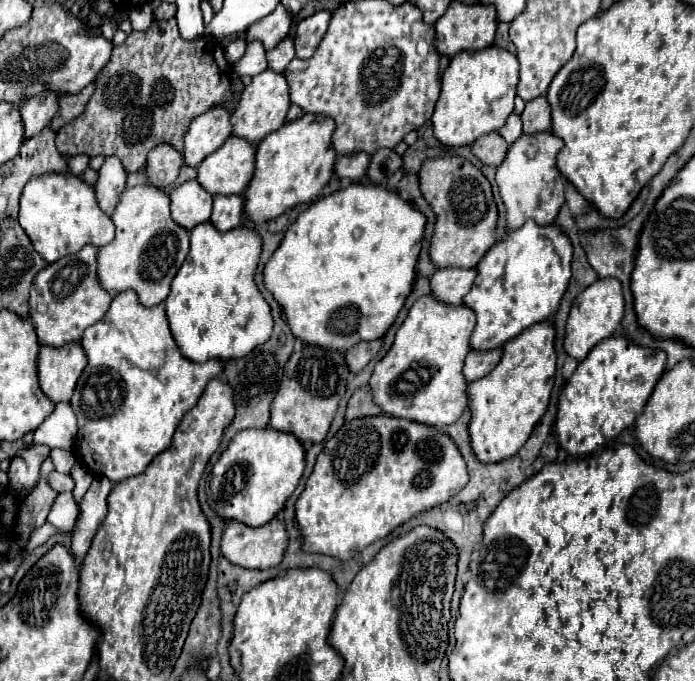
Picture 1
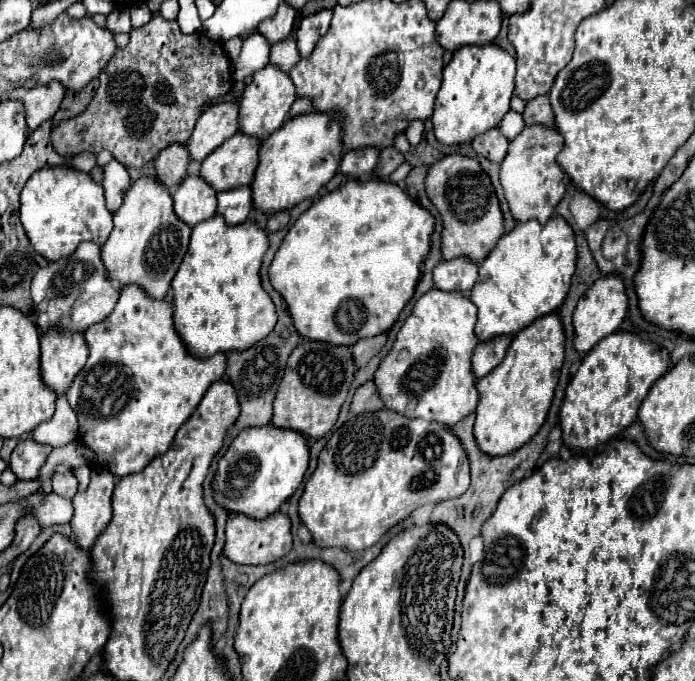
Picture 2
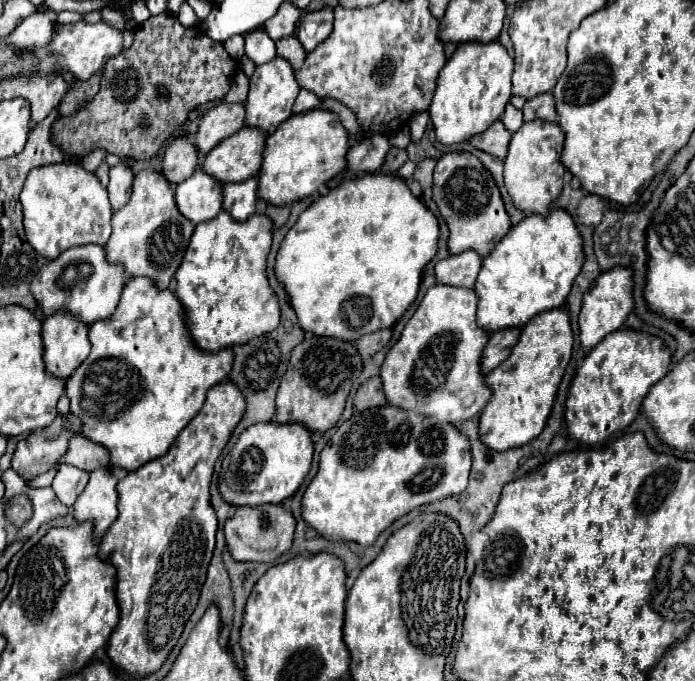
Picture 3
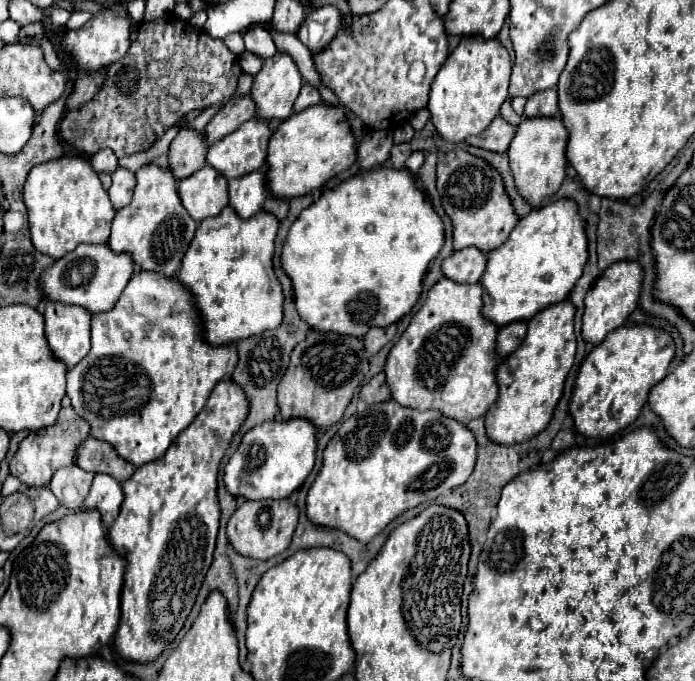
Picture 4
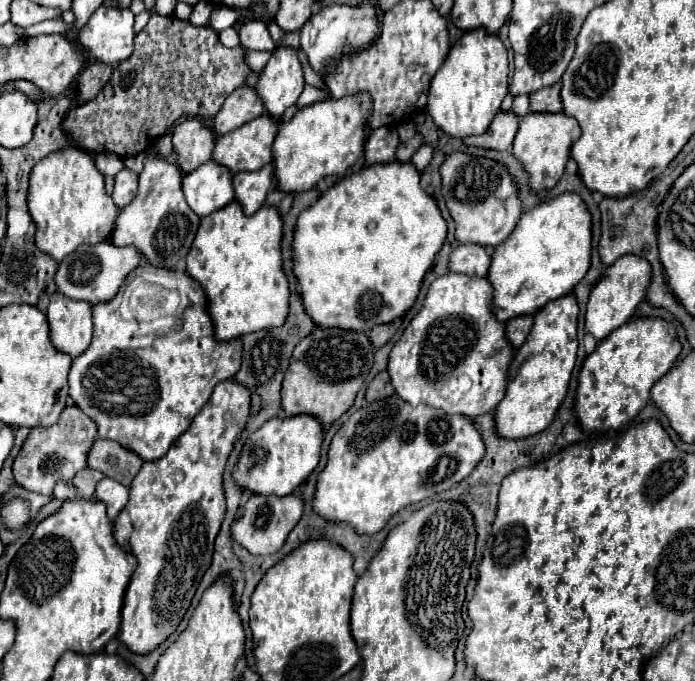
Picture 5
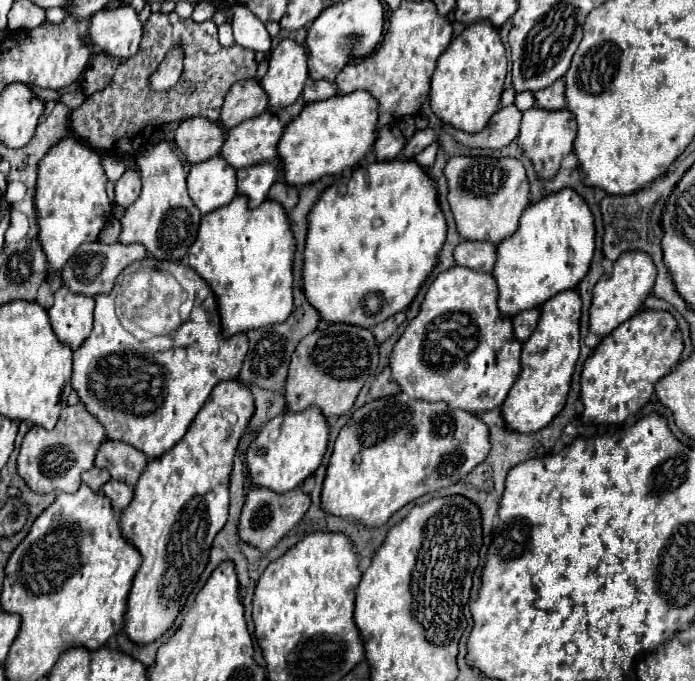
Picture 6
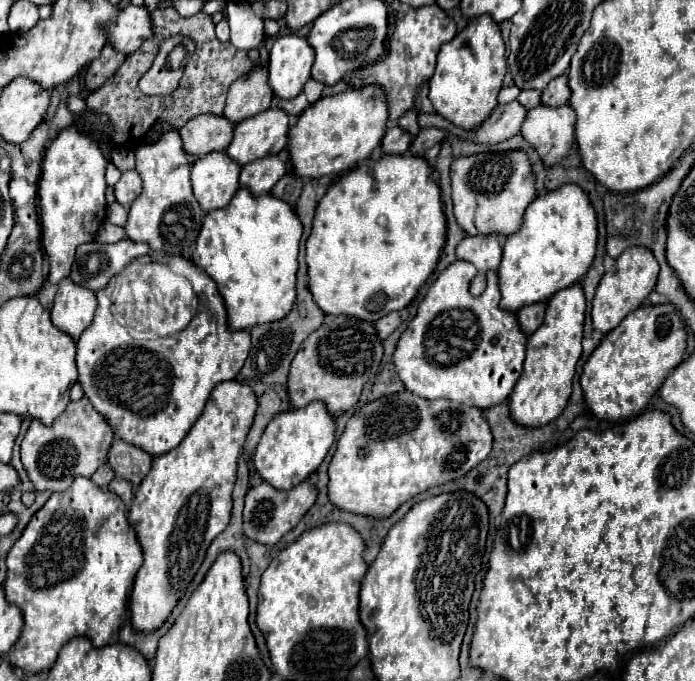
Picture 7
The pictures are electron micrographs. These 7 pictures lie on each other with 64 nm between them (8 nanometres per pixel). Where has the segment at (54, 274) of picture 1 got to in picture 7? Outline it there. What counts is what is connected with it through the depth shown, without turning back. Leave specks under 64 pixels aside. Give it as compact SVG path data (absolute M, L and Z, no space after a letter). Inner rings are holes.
M122 238L116 244L100 244L98 240L82 244L76 250L76 260L72 264L70 280L98 292L128 262L148 252L150 252L148 244L132 242L130 238Z

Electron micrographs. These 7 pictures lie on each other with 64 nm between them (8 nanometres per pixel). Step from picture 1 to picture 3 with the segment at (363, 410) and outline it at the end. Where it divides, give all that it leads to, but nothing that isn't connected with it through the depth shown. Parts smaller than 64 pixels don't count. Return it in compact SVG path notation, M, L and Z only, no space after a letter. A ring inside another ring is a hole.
M374 376L370 378L368 382L364 382L356 396L354 396L354 406L356 410L366 410L366 408L374 408L374 406L384 406L388 400L386 400L386 394L382 390L382 378L380 376Z

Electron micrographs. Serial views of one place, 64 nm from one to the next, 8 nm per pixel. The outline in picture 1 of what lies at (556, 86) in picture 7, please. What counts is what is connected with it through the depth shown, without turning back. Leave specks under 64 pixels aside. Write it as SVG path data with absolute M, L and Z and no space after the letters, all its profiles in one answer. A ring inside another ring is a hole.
M538 96L530 102L526 102L526 108L522 112L522 122L524 122L524 132L540 132L540 130L550 130L552 118L550 118L550 104L546 96Z

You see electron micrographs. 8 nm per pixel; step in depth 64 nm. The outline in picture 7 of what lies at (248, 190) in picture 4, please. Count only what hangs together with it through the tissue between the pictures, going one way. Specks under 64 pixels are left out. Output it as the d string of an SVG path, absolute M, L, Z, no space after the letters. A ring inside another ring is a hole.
M272 154L268 158L260 158L256 162L250 162L248 166L242 166L240 172L240 184L248 186L252 194L260 196L272 190L272 186L284 176L286 162L284 156Z

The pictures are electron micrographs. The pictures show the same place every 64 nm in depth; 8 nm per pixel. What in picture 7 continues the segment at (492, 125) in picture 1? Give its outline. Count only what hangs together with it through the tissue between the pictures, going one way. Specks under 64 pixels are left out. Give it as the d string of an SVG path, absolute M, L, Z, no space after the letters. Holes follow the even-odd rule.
M482 14L472 18L462 32L440 48L434 74L428 82L428 98L434 110L458 128L472 130L480 126L496 108L496 98L506 74L506 48L500 26Z

